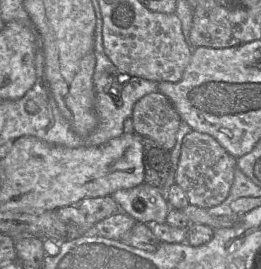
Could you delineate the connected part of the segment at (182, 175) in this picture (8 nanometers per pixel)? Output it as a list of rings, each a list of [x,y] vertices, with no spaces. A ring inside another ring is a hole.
[[[192,130],[184,137],[181,145],[175,184],[185,192],[189,205],[211,208],[221,204],[228,197],[235,168],[236,158],[229,154],[214,137]]]

